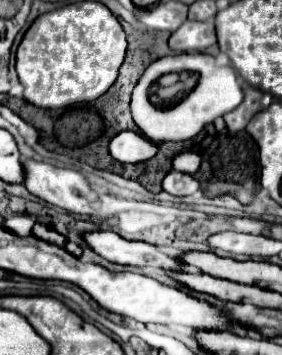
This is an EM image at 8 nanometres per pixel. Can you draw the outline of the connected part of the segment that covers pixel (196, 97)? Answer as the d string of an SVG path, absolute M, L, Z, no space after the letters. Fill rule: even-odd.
M189 53L189 55L167 55L161 57L157 61L153 61L143 77L139 79L133 95L131 95L131 115L133 121L137 123L137 127L143 131L143 135L147 139L151 139L153 143L163 143L163 141L185 141L195 137L205 125L213 123L217 117L223 117L225 113L229 113L231 109L235 109L239 103L243 101L243 89L237 83L237 73L233 67L223 65L219 67L215 63L215 59L207 53ZM171 71L197 71L199 73L199 83L197 87L177 105L173 105L171 109L157 109L151 101L149 101L149 87L165 73Z

